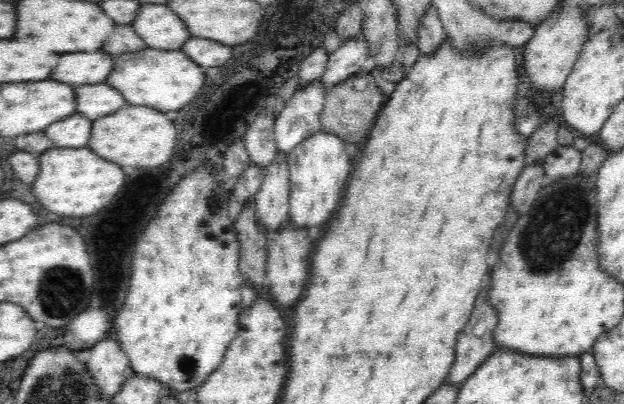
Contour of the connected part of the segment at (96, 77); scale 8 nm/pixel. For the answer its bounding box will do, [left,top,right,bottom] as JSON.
[51,51,113,85]

